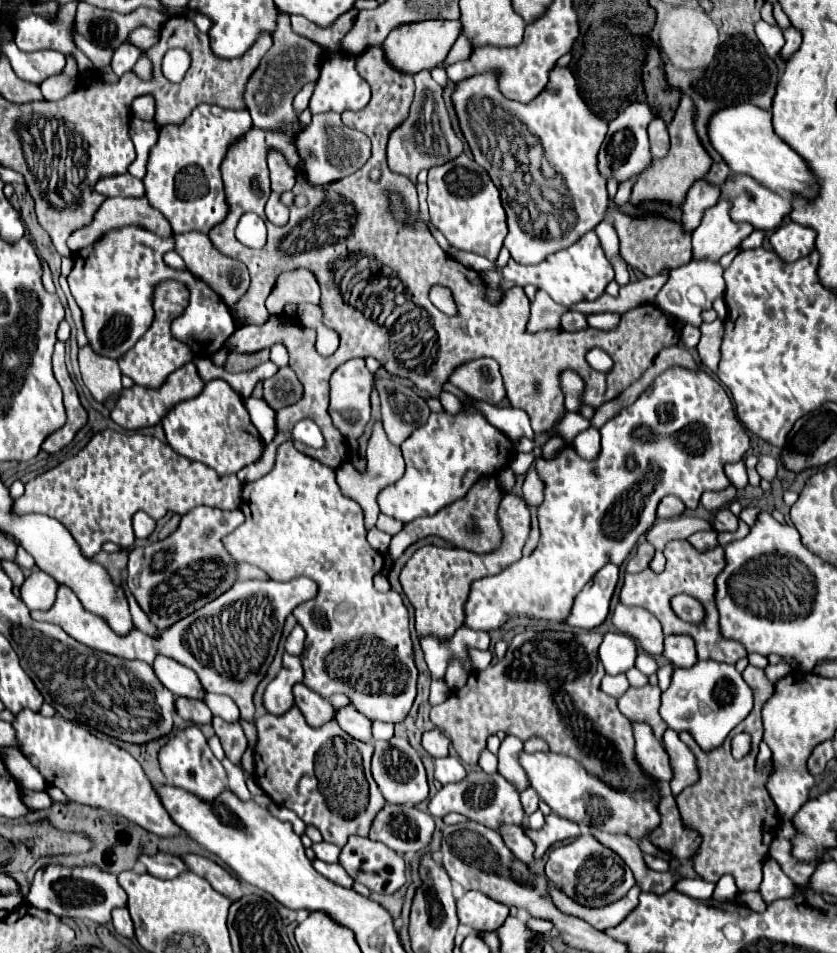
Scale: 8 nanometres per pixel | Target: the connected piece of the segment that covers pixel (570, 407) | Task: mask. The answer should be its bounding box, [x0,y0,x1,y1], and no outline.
[561,370,585,412]

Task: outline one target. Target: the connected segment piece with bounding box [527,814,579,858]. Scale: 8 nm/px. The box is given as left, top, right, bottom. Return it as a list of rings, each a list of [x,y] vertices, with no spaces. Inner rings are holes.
[[[549,814],[545,818],[545,826],[541,830],[527,830],[527,832],[537,846],[535,858],[541,858],[551,844],[567,840],[567,838],[577,838],[579,836],[579,826],[571,824],[569,820],[561,820],[555,814]]]

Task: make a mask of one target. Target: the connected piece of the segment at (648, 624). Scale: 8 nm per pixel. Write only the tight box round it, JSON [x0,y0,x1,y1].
[613,604,663,656]

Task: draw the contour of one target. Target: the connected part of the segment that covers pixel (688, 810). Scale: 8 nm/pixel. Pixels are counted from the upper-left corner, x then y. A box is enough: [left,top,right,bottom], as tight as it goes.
[677,666,777,892]

